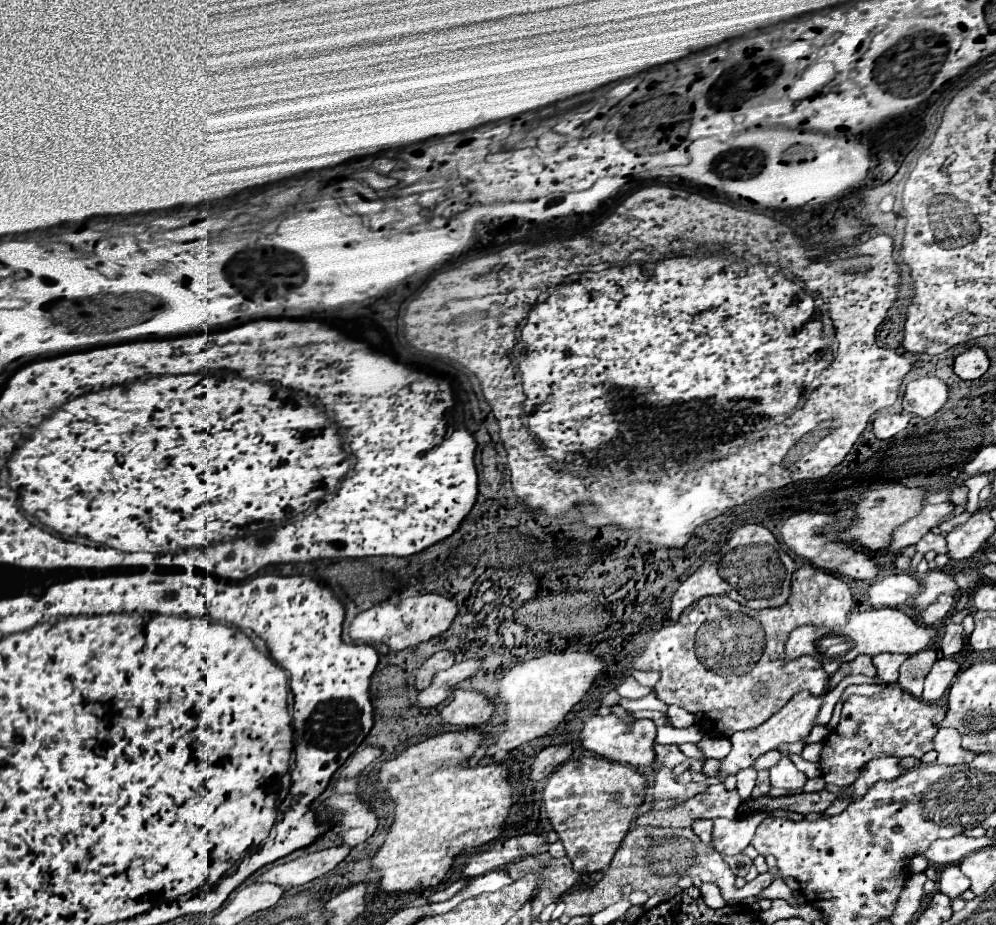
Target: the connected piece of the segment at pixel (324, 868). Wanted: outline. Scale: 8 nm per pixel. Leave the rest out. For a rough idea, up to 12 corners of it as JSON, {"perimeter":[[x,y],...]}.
{"perimeter":[[349,846],[275,862],[255,882],[283,890],[327,874]]}

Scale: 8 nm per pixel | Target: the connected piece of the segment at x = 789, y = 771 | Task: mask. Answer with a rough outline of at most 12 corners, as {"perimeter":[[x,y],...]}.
{"perimeter":[[787,756],[773,768],[771,786],[785,790],[801,788],[806,775]]}

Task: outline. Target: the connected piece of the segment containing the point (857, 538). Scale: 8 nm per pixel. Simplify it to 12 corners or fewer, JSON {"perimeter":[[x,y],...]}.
{"perimeter":[[877,486],[839,540],[881,550],[921,512],[923,488]]}

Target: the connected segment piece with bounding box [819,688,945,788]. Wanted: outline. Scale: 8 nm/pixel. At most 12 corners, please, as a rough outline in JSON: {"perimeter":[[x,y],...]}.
{"perimeter":[[901,688],[849,696],[821,775],[855,782],[877,756],[933,750],[939,704]]}

